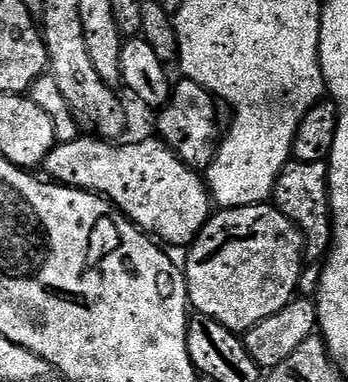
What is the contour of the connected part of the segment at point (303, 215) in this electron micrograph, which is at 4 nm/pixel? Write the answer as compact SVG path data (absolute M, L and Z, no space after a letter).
M289 161L281 170L273 187L271 202L294 225L304 237L304 257L309 264L316 265L327 259L329 251L332 250L332 207L328 204L328 165L323 163L298 163Z

